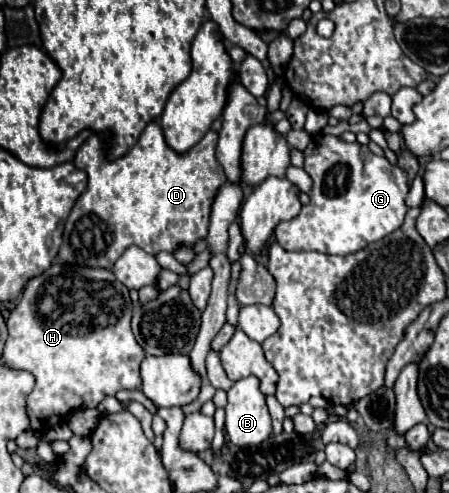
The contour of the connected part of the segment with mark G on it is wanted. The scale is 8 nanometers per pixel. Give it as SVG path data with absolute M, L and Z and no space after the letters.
M315 134L303 153L303 168L311 176L313 186L309 204L293 218L293 250L353 254L367 244L385 238L403 224L407 212L405 196L409 192L405 168L391 164L385 156L373 154L367 146L359 146L357 142L347 144L345 140L339 140L339 136Z

